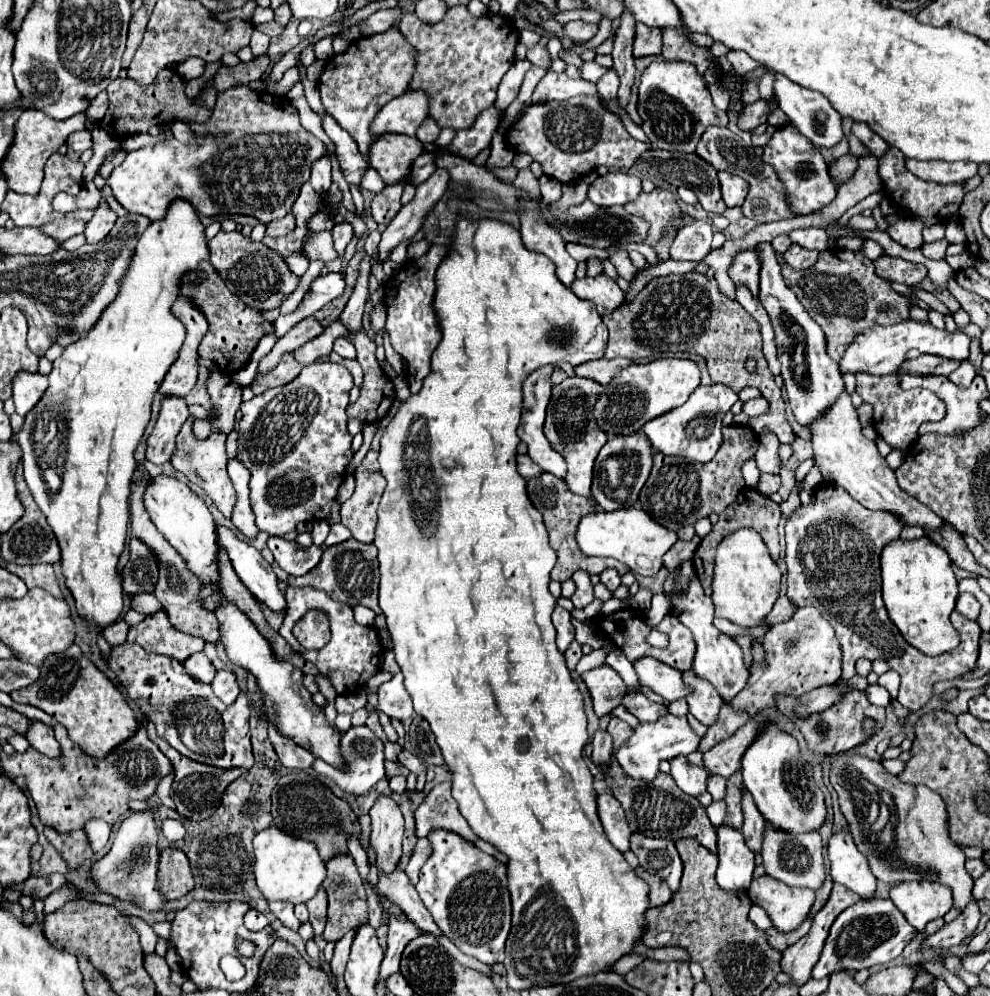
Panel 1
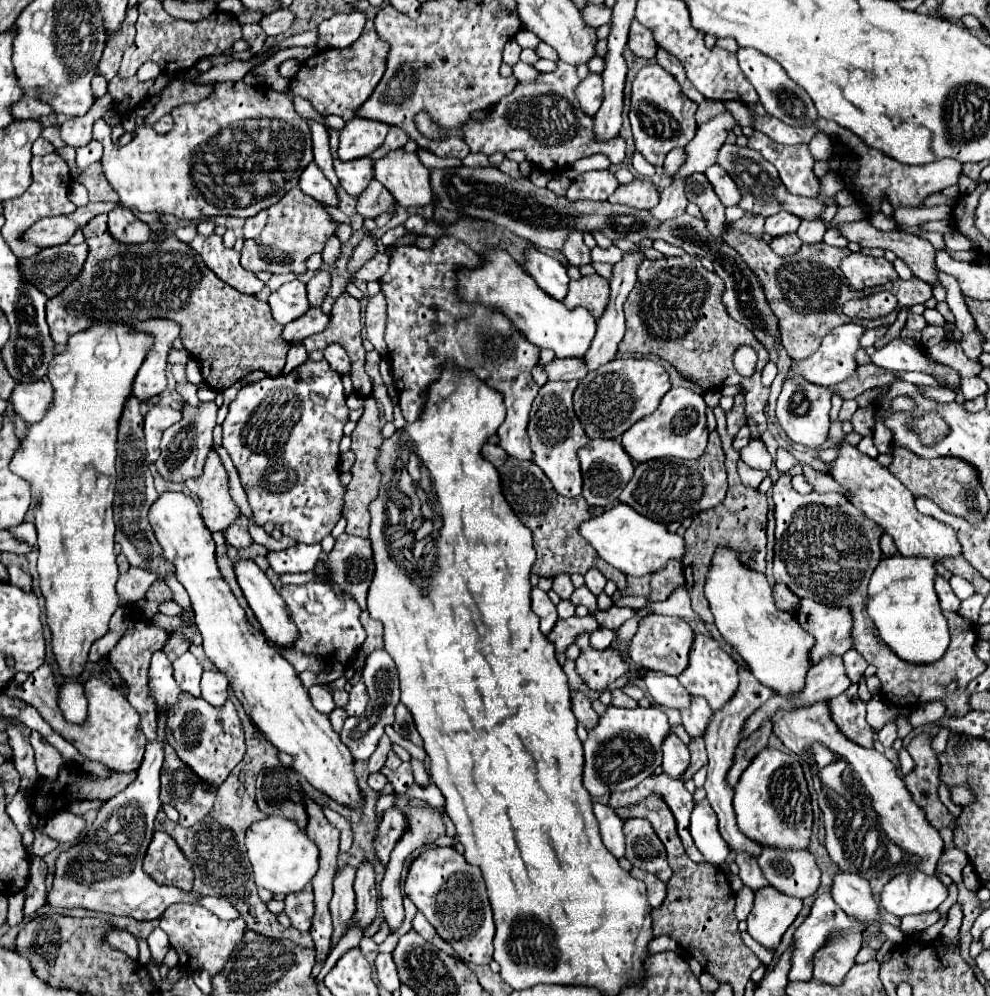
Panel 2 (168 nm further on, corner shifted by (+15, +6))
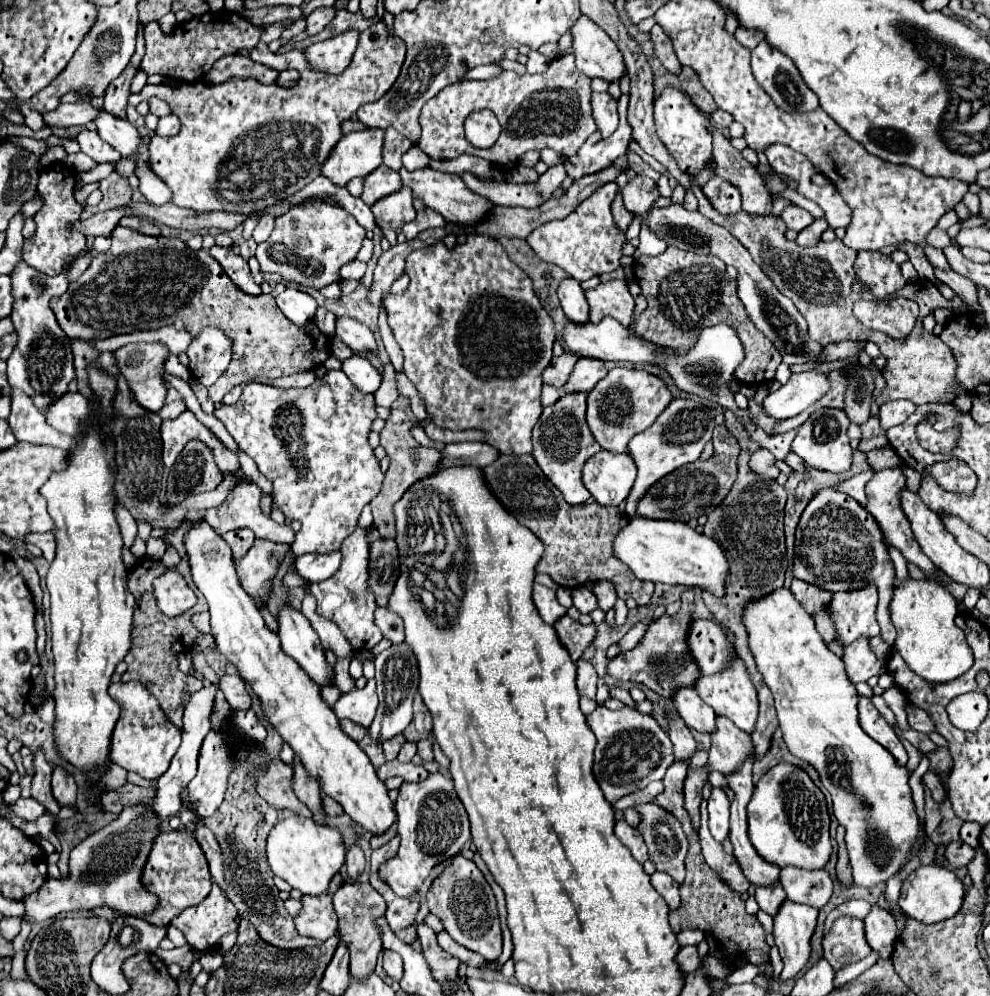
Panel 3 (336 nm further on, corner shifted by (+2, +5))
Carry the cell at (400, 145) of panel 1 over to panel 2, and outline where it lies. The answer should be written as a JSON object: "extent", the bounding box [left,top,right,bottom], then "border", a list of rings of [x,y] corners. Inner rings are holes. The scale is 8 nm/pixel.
{"extent":[373,149,433,207],"border":[[[395,149],[375,159],[373,179],[383,183],[401,207],[423,207],[433,201],[429,169],[421,165],[415,153],[407,153],[405,149]]]}

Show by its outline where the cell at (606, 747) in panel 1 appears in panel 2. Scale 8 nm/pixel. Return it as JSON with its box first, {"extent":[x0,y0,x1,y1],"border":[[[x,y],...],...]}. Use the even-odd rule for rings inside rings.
{"extent":[573,693,599,731],"border":[[[575,693],[575,695],[573,695],[573,713],[575,713],[577,721],[579,721],[587,731],[593,729],[593,725],[597,725],[597,721],[599,721],[597,713],[591,709],[589,697],[583,695],[583,693]]]}

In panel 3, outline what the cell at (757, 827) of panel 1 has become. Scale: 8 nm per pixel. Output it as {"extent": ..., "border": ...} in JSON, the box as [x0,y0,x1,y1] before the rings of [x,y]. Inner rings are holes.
{"extent":[754,884,786,916],"border":[[[780,884],[772,886],[772,888],[756,888],[754,898],[756,898],[760,910],[774,916],[778,912],[778,906],[782,906],[782,902],[786,900],[786,892],[782,890]]]}

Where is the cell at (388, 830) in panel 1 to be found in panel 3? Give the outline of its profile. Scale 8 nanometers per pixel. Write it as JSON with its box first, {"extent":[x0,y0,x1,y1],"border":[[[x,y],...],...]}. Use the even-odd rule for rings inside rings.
{"extent":[334,882,386,980],"border":[[[346,882],[336,894],[334,894],[334,910],[340,920],[340,940],[350,950],[350,976],[358,980],[366,980],[376,966],[376,958],[382,950],[380,934],[374,926],[374,920],[378,916],[384,916],[386,902],[384,898],[368,884],[368,882]]]}

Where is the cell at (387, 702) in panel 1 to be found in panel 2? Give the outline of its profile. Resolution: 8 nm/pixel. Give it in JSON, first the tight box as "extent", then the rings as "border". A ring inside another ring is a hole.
{"extent":[345,681,369,715],"border":[[[359,681],[355,687],[349,691],[349,705],[345,707],[347,715],[363,715],[369,703],[369,693],[365,693],[365,683]]]}

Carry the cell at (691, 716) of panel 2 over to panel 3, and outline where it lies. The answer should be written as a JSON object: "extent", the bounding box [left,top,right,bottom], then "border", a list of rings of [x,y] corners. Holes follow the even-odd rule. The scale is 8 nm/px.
{"extent":[706,718,756,774],"border":[[[716,718],[716,732],[712,734],[712,748],[708,752],[706,770],[712,774],[714,770],[722,774],[736,772],[744,760],[756,758],[750,734],[738,730],[728,718]]]}

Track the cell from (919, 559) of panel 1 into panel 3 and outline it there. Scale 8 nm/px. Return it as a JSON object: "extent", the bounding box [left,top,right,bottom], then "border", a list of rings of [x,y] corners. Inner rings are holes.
{"extent":[890,580,974,684],"border":[[[906,580],[898,582],[894,588],[890,602],[890,616],[898,634],[894,650],[904,658],[908,668],[928,684],[950,682],[962,676],[974,662],[966,636],[954,622],[956,614],[954,596],[934,580]]]}

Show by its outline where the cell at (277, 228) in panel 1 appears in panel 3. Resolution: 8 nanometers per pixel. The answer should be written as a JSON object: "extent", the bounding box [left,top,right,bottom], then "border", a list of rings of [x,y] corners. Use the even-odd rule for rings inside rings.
{"extent":[252,216,274,244],"border":[[[262,216],[258,220],[258,224],[256,224],[256,228],[254,228],[254,234],[252,234],[252,238],[256,240],[256,244],[266,242],[270,238],[272,228],[274,228],[274,218],[272,216]]]}

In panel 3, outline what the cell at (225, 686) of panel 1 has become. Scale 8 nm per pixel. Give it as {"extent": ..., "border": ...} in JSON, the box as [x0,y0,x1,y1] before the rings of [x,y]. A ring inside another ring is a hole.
{"extent":[220,676,252,710],"border":[[[222,676],[220,678],[220,690],[224,692],[228,704],[234,710],[248,710],[252,706],[252,698],[250,698],[246,684],[240,676]]]}

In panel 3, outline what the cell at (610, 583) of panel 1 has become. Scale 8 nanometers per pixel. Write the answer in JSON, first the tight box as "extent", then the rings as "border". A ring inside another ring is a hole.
{"extent":[592,582,616,612],"border":[[[596,582],[594,588],[592,588],[592,594],[596,596],[600,610],[608,612],[610,608],[614,608],[616,590],[614,590],[614,584],[612,582]]]}

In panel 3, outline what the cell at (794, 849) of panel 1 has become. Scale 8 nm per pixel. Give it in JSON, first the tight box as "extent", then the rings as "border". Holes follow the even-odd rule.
{"extent":[780,866,834,910],"border":[[[788,866],[780,872],[780,884],[790,902],[808,904],[818,910],[826,906],[834,888],[826,870],[798,870],[794,866]]]}

